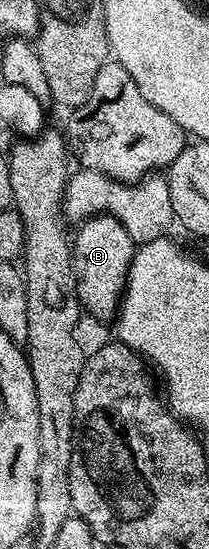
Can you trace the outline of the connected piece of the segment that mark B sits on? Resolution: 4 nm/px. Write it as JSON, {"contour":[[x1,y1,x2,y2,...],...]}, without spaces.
{"contour":[[99,214,77,225,78,233,72,236,72,255,78,302,98,320,113,321,126,290,126,279,130,273,130,263,136,251,134,239,124,230,115,216]]}

